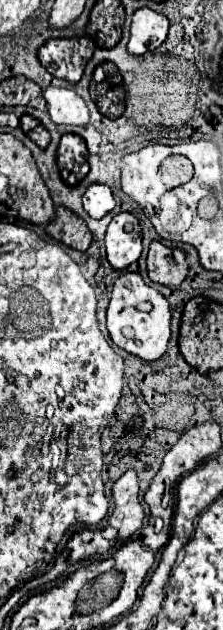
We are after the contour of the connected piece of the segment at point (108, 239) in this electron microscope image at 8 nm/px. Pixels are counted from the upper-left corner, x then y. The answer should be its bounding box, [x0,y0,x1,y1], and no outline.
[105,213,141,271]

